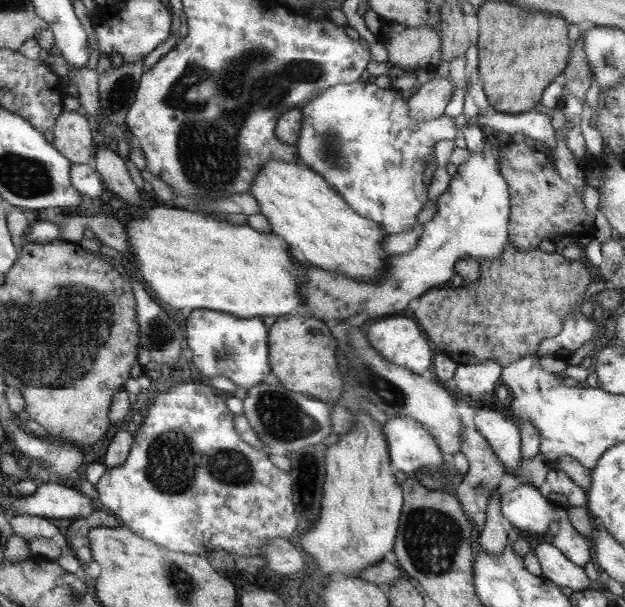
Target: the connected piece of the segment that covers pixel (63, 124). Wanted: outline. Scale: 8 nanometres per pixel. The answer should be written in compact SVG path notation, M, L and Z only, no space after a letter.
M61 110L54 126L52 144L71 164L87 164L91 158L91 132L83 116L74 111Z

